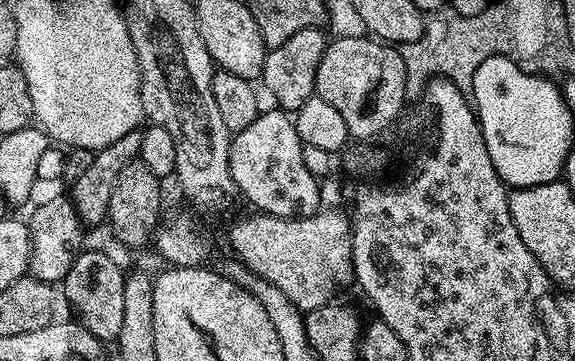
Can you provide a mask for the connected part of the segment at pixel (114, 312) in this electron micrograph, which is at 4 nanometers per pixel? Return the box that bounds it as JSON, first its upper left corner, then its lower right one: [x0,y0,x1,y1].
[62,249,125,342]

